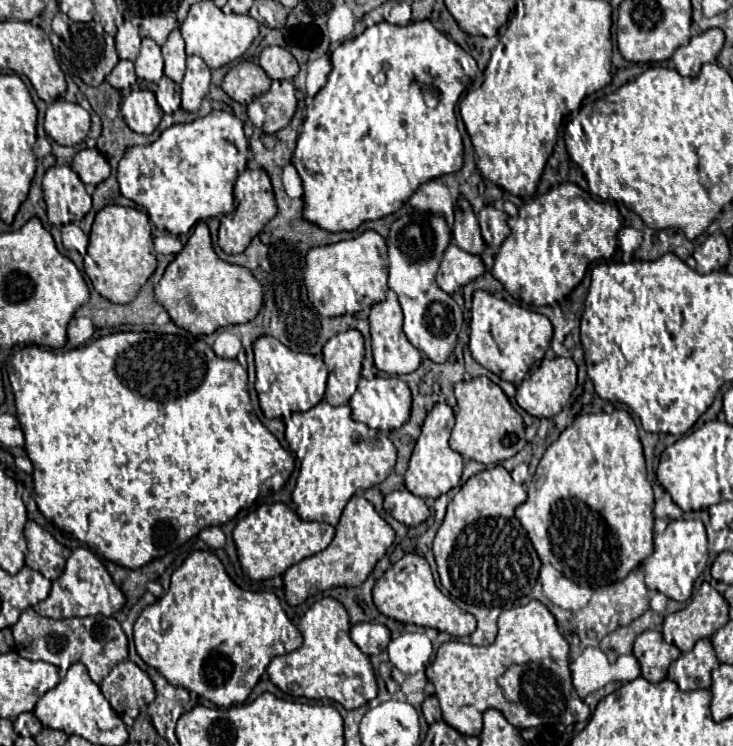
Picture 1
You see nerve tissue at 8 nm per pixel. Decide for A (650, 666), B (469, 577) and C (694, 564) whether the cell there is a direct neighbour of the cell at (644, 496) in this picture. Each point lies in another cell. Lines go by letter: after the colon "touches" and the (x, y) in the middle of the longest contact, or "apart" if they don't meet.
A: apart
B: touches (525, 529)
C: touches (653, 550)

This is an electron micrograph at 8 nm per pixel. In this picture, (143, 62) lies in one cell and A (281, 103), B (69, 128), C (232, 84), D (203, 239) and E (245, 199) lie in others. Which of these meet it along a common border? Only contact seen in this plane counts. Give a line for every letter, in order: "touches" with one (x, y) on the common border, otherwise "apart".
A: apart
B: apart
C: apart
D: apart
E: apart

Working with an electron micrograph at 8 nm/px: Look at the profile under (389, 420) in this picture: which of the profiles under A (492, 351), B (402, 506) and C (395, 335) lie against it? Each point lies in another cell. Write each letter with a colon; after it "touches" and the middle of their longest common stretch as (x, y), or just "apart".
A: apart
B: apart
C: touches (390, 374)

